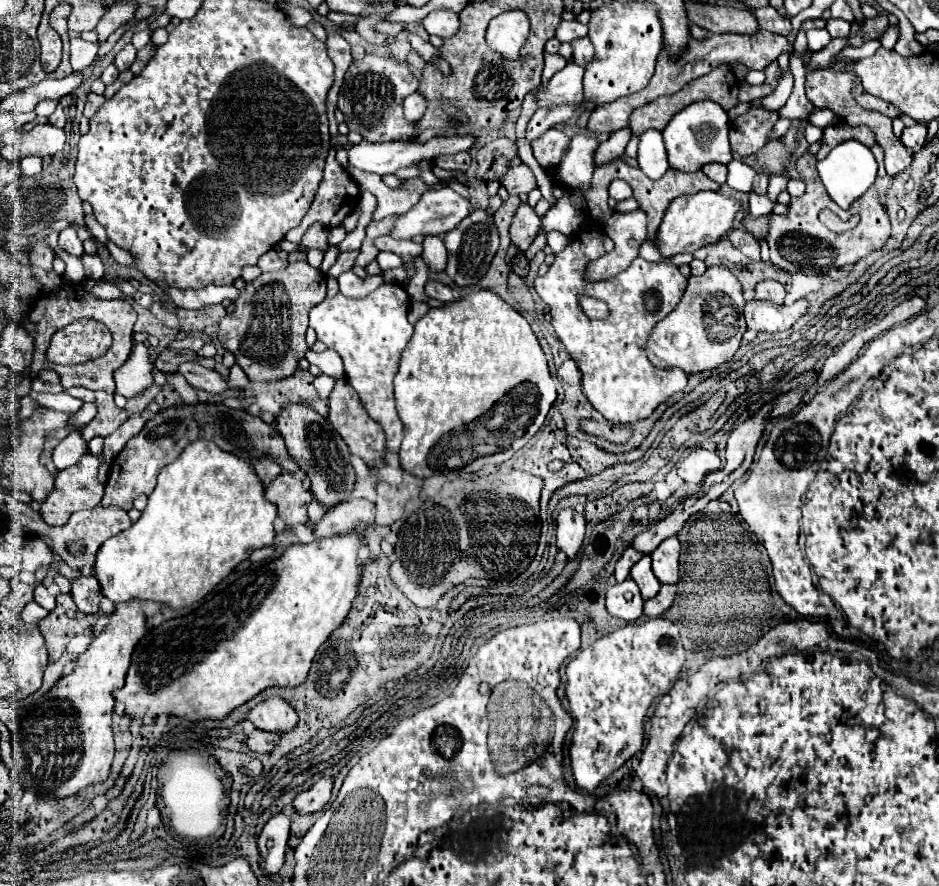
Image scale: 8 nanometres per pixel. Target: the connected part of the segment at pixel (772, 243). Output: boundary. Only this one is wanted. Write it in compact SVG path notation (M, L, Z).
M808 181L806 193L802 197L792 199L788 209L790 209L788 215L770 215L772 225L770 225L770 233L768 233L770 259L782 271L790 271L790 267L792 267L792 273L798 273L798 271L802 271L802 273L820 271L822 273L822 271L830 271L830 269L840 269L844 265L860 261L862 257L870 255L872 251L878 251L890 237L890 221L884 211L884 205L878 199L878 193L874 189L868 189L864 193L864 197L856 199L852 203L852 207L846 211L848 215L854 215L854 213L860 215L860 223L852 231L846 231L846 233L834 233L830 229L826 231L826 225L822 225L818 221L818 213L822 209L832 209L838 215L844 213L828 197L828 191L824 189L822 181Z

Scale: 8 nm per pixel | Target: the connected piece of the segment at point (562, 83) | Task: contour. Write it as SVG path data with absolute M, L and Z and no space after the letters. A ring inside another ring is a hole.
M574 61L558 71L546 87L536 91L538 107L554 107L554 105L580 105L582 103L582 75L584 69Z

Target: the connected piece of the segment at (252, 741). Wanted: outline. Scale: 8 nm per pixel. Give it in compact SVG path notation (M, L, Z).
M254 731L248 739L246 739L246 745L250 747L250 751L254 753L270 753L274 749L274 733L264 733L264 731Z

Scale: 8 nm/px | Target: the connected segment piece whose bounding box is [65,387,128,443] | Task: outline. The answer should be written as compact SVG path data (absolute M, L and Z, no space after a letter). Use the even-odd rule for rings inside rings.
M72 387L67 389L65 393L83 402L94 403L98 407L96 417L82 429L82 439L86 443L92 437L112 433L114 429L118 429L120 423L124 423L124 419L128 419L128 413L114 405L114 395L108 395L104 391L88 391L84 387Z

